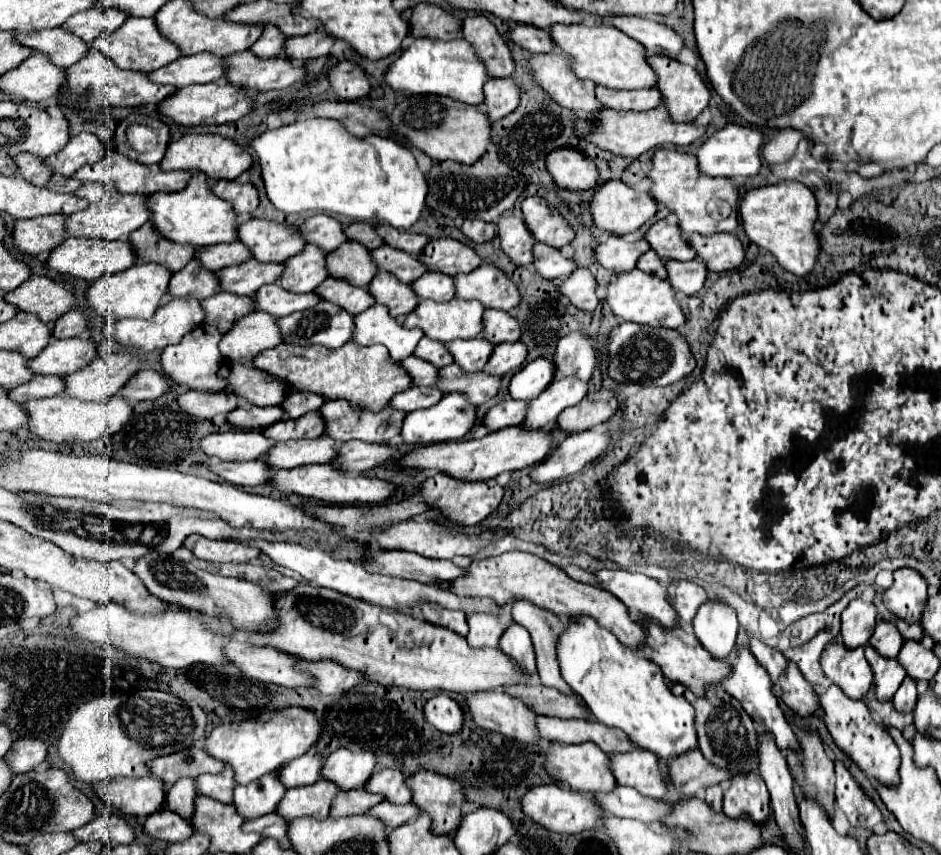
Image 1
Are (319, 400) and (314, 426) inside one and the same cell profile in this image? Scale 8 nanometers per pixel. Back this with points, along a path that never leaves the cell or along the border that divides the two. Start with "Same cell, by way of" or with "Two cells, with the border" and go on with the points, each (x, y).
Two cells, with the border (285, 418), (298, 419), (298, 417), (301, 417), (302, 415), (309, 413), (310, 411), (320, 410)

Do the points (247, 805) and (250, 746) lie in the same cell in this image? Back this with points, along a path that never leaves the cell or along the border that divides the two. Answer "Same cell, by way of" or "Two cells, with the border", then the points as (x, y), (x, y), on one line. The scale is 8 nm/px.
Two cells, with the border (237, 784), (247, 785), (248, 783), (251, 783), (252, 781), (256, 781), (256, 779), (259, 779), (262, 775), (278, 772)

